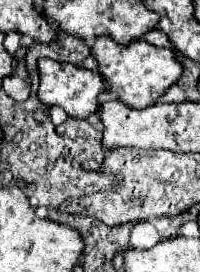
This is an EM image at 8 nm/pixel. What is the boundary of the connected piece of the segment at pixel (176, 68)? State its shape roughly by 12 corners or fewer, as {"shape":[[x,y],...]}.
{"shape":[[98,37],[98,71],[124,105],[154,105],[184,71],[144,39]]}

